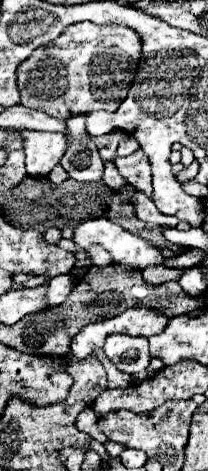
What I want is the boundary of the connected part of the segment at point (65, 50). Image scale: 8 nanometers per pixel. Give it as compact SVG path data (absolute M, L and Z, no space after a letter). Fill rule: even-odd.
M91 22L73 24L65 28L65 32L57 40L37 48L33 56L29 56L23 64L19 64L17 86L21 92L21 104L33 110L47 112L59 120L67 120L75 114L89 114L95 110L115 112L131 88L139 56L141 56L141 38L135 30L127 26L97 26Z

